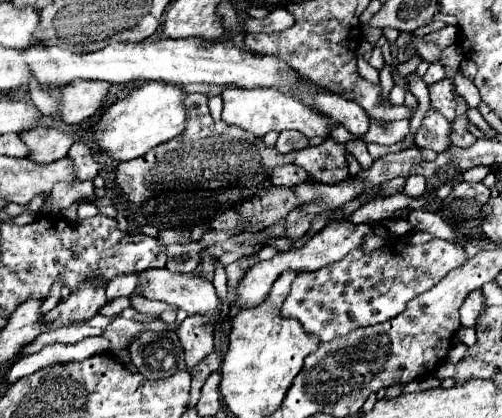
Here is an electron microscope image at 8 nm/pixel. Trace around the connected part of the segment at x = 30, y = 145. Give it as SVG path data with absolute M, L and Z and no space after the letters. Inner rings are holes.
M37 127L27 129L27 133L21 133L19 137L27 145L27 157L31 157L31 161L59 161L73 145L73 137L59 129Z

